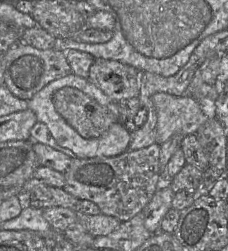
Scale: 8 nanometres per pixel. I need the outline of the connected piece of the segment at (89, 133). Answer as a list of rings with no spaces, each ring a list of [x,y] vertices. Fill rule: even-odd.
[[[62,87],[53,94],[53,106],[58,113],[79,135],[85,139],[101,137],[112,124],[118,122],[118,105],[102,106],[79,89]]]

